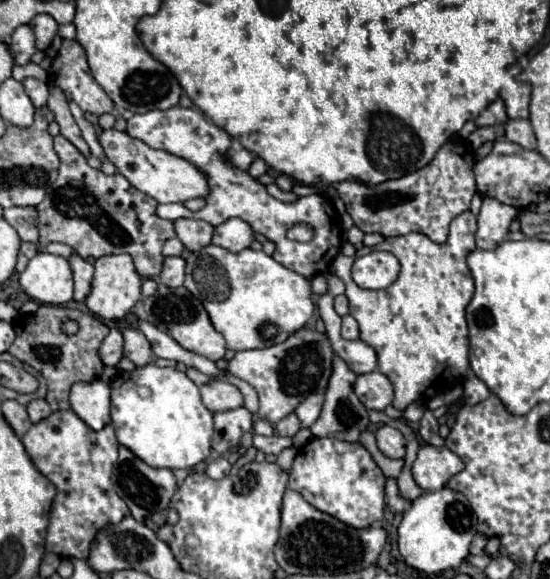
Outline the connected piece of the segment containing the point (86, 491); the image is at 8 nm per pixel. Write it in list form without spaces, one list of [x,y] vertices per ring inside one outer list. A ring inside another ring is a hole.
[[[54,411],[50,417],[34,423],[22,437],[22,443],[36,469],[58,489],[50,507],[46,551],[56,553],[62,559],[76,557],[88,561],[96,533],[130,515],[128,505],[116,495],[110,479],[114,459],[118,457],[114,427],[106,425],[102,431],[92,431],[74,411]]]

